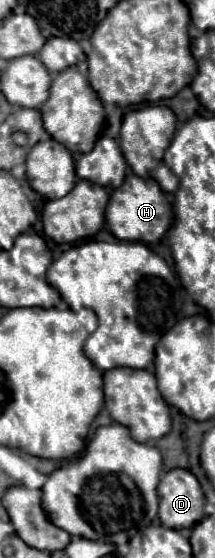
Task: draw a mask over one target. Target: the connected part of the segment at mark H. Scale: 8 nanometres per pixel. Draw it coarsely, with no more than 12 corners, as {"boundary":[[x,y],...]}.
{"boundary":[[127,174],[105,220],[119,240],[161,242],[173,210],[153,178]]}

